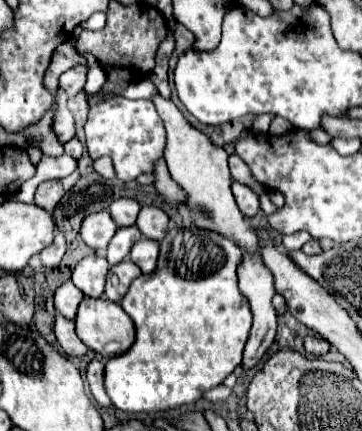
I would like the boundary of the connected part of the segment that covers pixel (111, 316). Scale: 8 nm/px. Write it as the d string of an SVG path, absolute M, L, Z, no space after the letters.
M85 297L79 305L79 309L77 309L75 325L77 325L79 339L89 349L97 351L106 358L124 353L135 341L135 325L133 325L131 317L123 311L123 307L119 303L111 303L107 299L89 299L89 297Z

